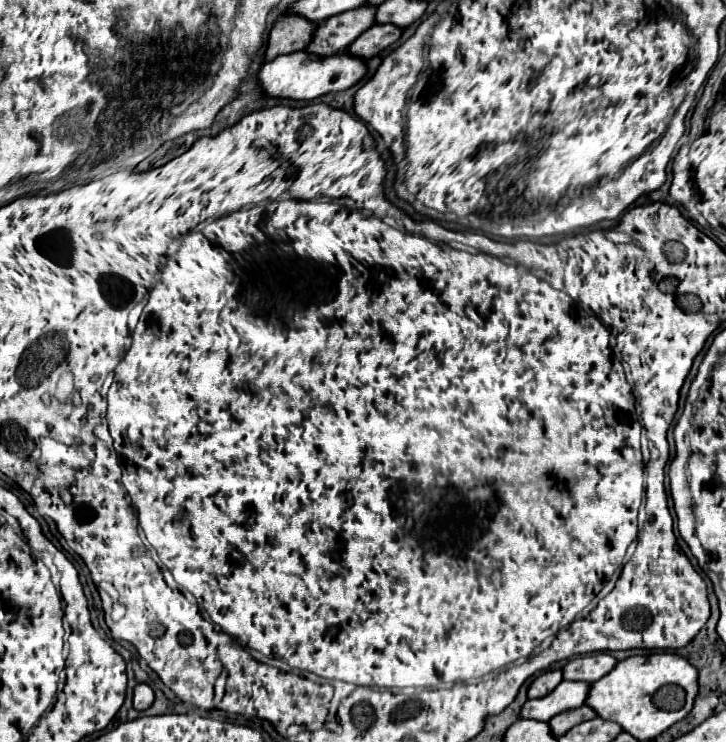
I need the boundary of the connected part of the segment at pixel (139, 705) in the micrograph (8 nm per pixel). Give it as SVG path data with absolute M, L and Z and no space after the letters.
M137 684L133 690L135 710L147 710L153 704L153 690L147 684Z

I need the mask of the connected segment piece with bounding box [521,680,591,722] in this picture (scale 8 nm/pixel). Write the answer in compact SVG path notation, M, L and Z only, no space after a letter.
M563 680L551 694L547 694L541 700L527 700L521 708L521 718L533 718L533 720L551 720L559 712L573 710L577 706L583 706L589 696L589 682L569 682Z

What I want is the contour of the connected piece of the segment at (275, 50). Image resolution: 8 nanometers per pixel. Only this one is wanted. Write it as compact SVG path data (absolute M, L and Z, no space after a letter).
M281 16L269 34L265 60L269 62L279 54L305 50L313 40L313 30L317 30L317 22L311 22L305 16Z

